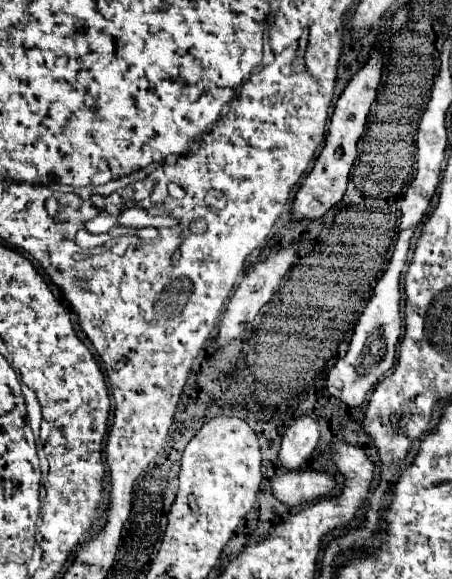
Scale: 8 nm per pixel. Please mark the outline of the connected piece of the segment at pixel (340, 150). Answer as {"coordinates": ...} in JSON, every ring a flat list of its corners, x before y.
{"coordinates":[[374,49,370,61,350,79,350,83,346,85,344,93,340,95,340,99,336,103,336,109,334,109,332,119,330,119,330,129,328,129,328,135,324,141,324,149,318,155,314,169,304,179,302,187,296,193,296,199,292,203,292,219,294,221,320,219,336,203,340,203,340,199,346,191,350,169,352,169,354,159,356,159,356,143,358,143,360,135,364,133,366,115,370,111,370,105,376,99,376,89,380,83,380,71,382,71,382,53,378,49]]}

